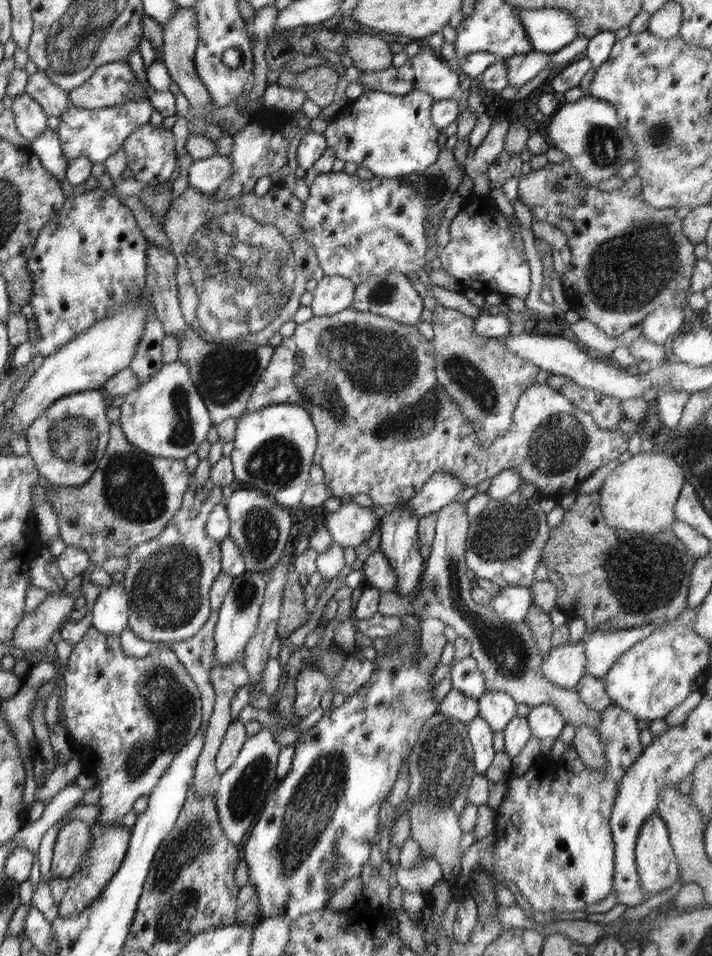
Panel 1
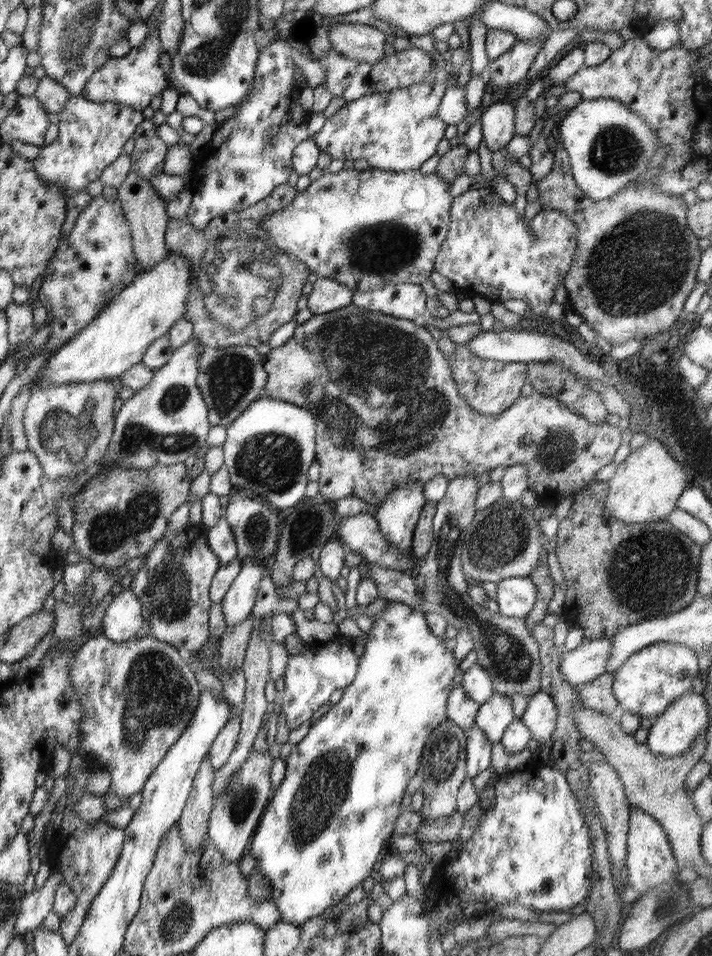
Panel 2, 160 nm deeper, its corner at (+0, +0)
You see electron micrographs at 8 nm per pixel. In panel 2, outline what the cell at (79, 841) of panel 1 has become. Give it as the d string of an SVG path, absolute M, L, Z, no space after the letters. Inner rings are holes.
M52 867L47 881L39 889L33 889L21 898L21 910L17 916L16 934L26 935L27 932L43 927L44 918L53 908L56 889L62 883L62 875L57 867Z

